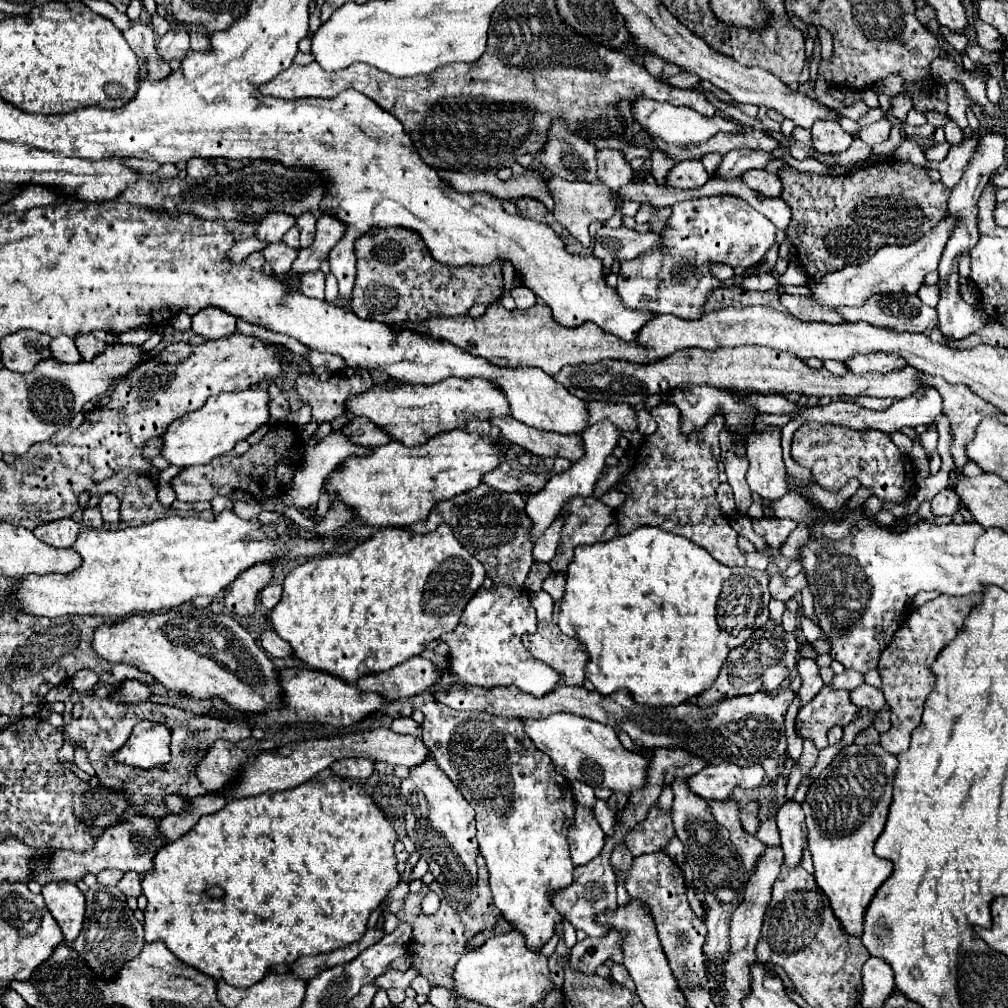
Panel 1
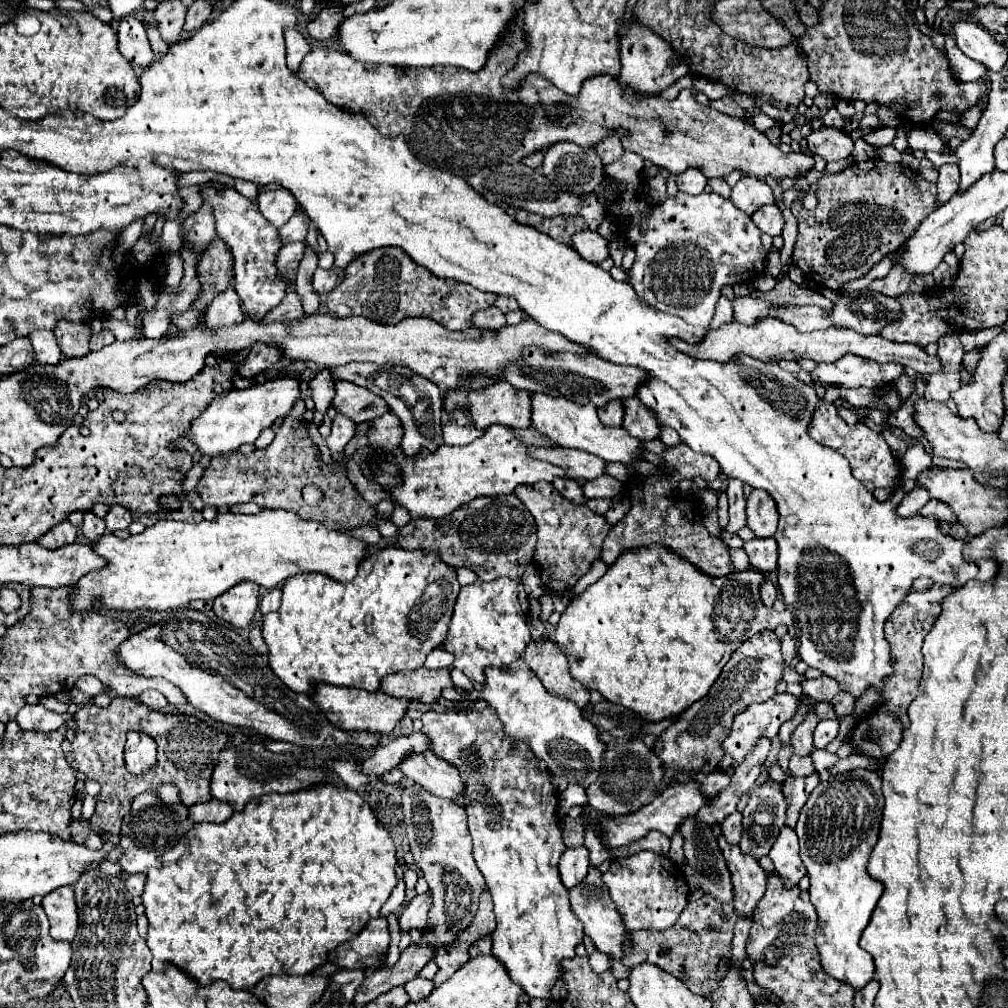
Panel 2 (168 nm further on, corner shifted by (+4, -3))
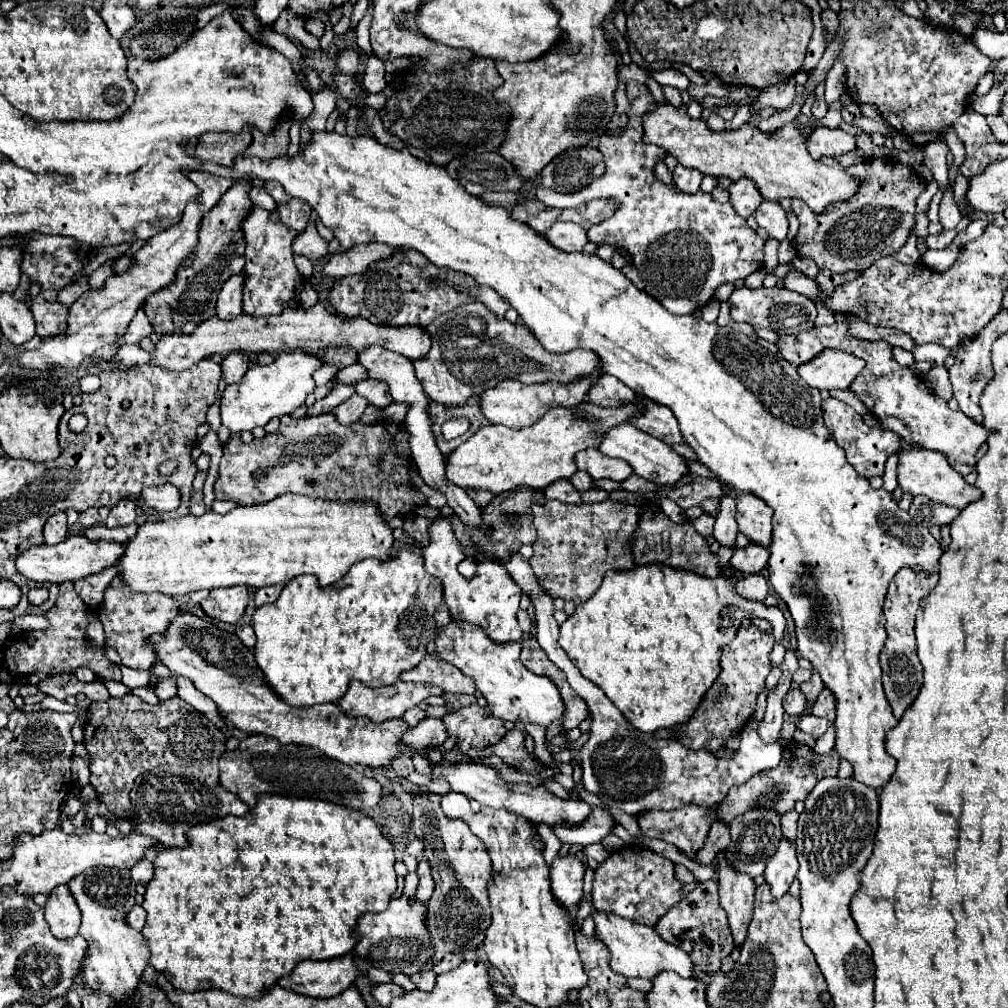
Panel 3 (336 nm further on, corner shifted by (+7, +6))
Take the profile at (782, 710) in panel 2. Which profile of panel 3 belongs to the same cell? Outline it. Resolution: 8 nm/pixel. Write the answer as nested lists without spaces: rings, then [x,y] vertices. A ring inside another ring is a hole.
[[[799,688],[789,690],[787,696],[783,698],[783,708],[789,716],[799,716],[805,710],[805,704],[807,704],[807,698]]]

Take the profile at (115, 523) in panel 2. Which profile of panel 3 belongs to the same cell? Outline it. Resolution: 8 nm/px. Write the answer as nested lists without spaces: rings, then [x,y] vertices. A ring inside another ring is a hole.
[[[121,500],[117,504],[117,508],[111,510],[105,526],[107,528],[117,528],[117,526],[127,526],[131,524],[133,520],[137,518],[137,512],[135,512],[135,504],[131,500]]]

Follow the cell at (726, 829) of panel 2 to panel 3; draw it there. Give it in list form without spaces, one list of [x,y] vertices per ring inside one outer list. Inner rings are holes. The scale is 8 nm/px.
[[[713,822],[707,834],[705,846],[701,848],[701,864],[711,864],[719,852],[723,852],[731,842],[729,826],[721,826],[721,822]]]

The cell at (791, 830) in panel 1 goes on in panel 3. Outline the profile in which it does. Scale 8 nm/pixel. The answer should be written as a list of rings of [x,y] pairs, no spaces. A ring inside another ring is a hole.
[[[783,838],[779,850],[769,858],[767,868],[763,872],[765,882],[771,886],[773,898],[781,898],[783,894],[787,894],[791,882],[795,880],[797,870],[799,870],[799,862],[795,856],[795,846]]]

